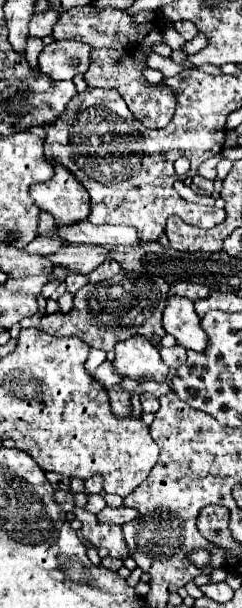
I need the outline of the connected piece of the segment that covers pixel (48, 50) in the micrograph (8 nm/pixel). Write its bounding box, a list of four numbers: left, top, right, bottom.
[39,41,91,79]

